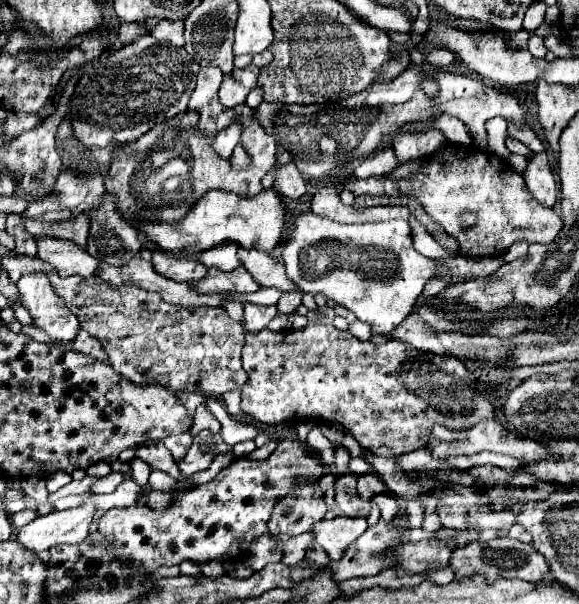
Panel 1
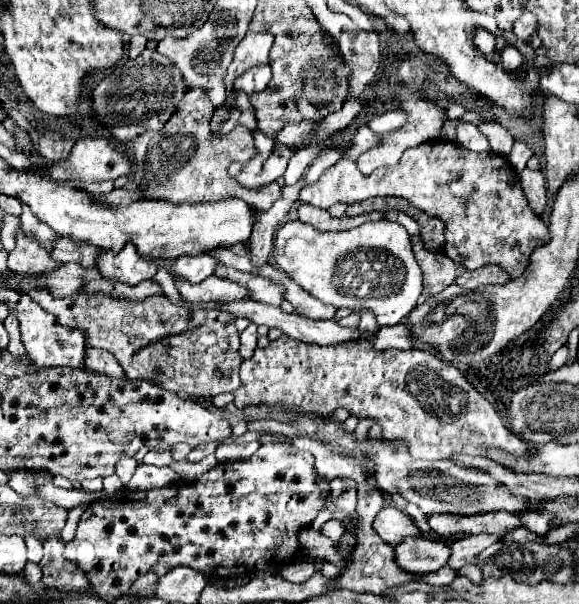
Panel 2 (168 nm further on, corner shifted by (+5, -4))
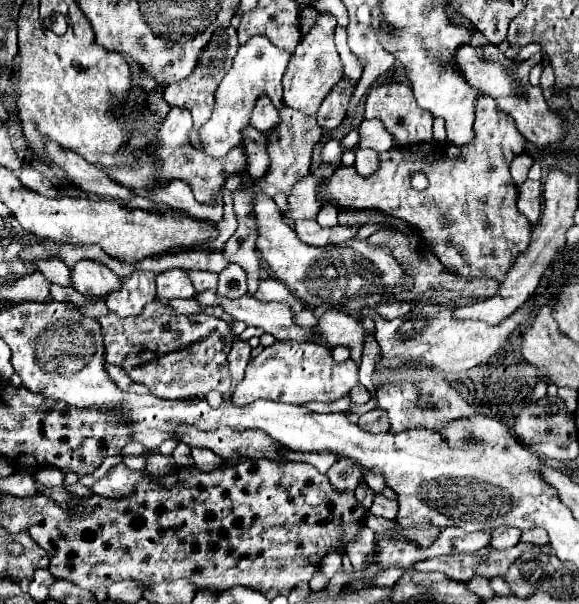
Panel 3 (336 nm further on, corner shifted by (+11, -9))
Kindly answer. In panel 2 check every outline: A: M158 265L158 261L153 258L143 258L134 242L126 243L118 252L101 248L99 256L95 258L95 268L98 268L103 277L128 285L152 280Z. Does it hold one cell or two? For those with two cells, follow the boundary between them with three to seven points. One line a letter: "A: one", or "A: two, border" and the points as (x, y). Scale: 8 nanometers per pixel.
A: one

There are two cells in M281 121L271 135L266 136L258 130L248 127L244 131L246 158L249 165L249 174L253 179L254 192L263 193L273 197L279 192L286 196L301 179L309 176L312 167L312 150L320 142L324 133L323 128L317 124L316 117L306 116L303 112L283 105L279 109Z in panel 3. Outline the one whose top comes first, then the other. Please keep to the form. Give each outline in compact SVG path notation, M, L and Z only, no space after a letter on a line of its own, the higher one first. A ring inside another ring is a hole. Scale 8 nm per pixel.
M283 105L279 109L281 121L276 130L267 136L267 153L271 160L268 174L261 180L253 180L254 192L263 193L267 197L273 197L279 192L286 196L301 179L309 176L312 167L312 150L320 142L324 133L323 128L317 124L316 117L306 116L303 112Z
M248 127L243 134L246 142L245 162L249 165L249 174L253 180L261 180L271 167L271 160L267 153L267 136L252 127Z

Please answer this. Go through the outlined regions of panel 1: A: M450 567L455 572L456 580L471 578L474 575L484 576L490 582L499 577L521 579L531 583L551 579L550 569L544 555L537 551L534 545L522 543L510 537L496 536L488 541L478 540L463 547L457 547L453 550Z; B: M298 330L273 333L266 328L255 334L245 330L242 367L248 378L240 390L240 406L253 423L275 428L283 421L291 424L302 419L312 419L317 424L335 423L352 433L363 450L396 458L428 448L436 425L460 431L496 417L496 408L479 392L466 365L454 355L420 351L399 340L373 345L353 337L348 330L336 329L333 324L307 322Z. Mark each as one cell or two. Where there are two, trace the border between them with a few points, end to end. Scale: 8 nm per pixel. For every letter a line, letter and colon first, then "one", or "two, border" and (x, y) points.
A: one
B: one

